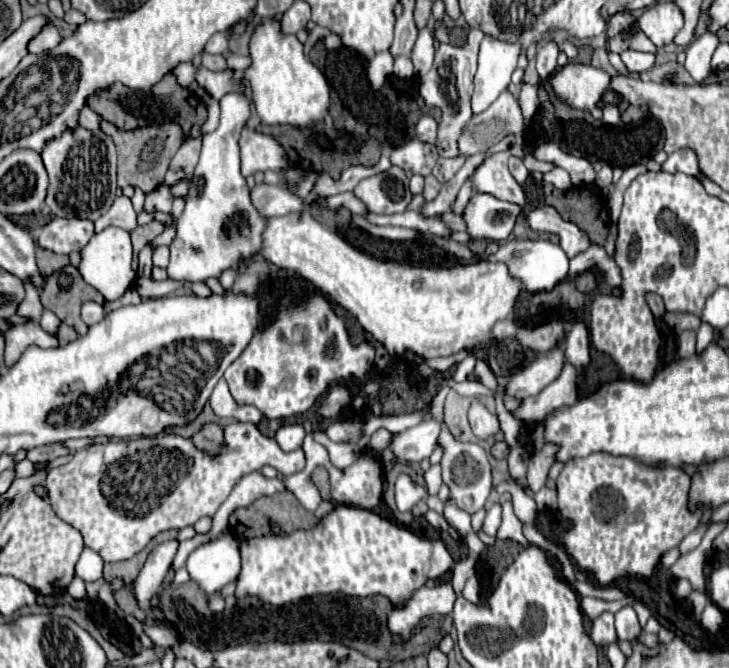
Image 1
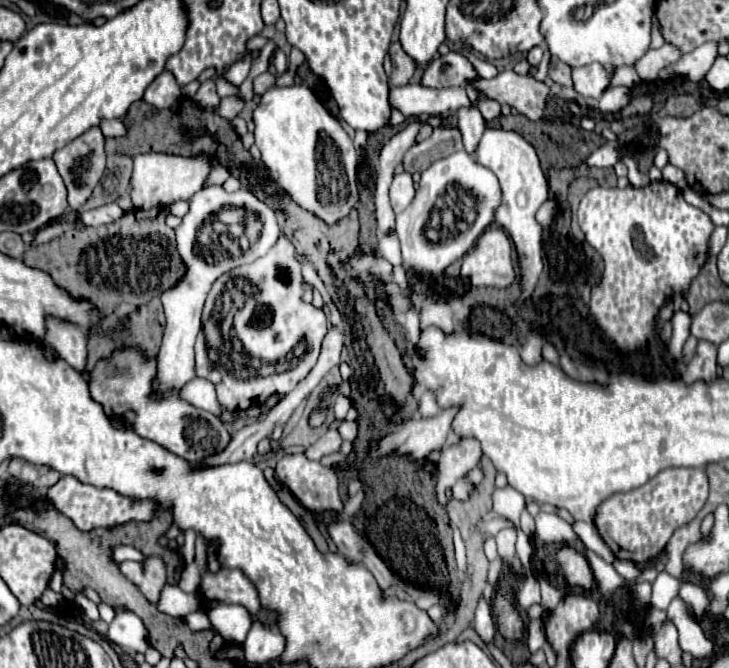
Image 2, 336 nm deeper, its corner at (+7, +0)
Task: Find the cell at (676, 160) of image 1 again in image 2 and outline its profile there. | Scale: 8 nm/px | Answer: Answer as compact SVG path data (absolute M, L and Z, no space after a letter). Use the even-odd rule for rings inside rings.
M670 163L662 169L662 175L664 175L664 181L676 185L678 189L686 189L688 187L686 177L684 177L684 171L678 169L678 167L674 167L674 165L670 165Z

